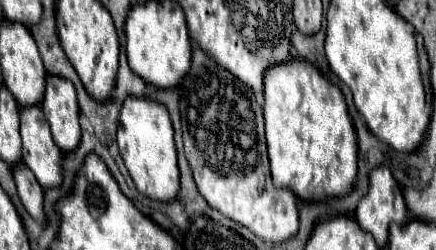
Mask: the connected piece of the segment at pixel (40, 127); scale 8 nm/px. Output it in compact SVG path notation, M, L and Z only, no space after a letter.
M41 106L21 108L23 162L31 168L43 188L55 188L63 182L63 152L53 142Z

